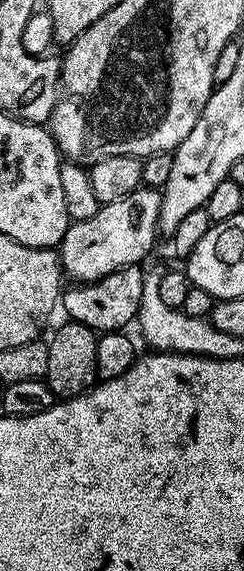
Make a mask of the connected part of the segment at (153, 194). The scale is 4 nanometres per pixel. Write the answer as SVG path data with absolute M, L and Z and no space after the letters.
M140 187L119 201L101 204L99 213L91 217L70 222L59 244L62 272L78 284L93 283L122 267L140 264L159 239L157 225L160 208L160 192L156 188Z

